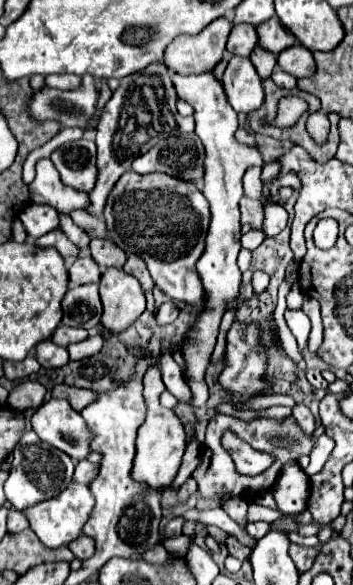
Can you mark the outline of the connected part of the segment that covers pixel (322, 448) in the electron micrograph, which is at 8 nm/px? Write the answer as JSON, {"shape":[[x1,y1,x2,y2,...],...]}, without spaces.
{"shape":[[323,434,320,437,314,438,314,448,310,454,310,463,304,472,308,476,312,476,320,472,328,460,332,449,335,446,334,441]]}

